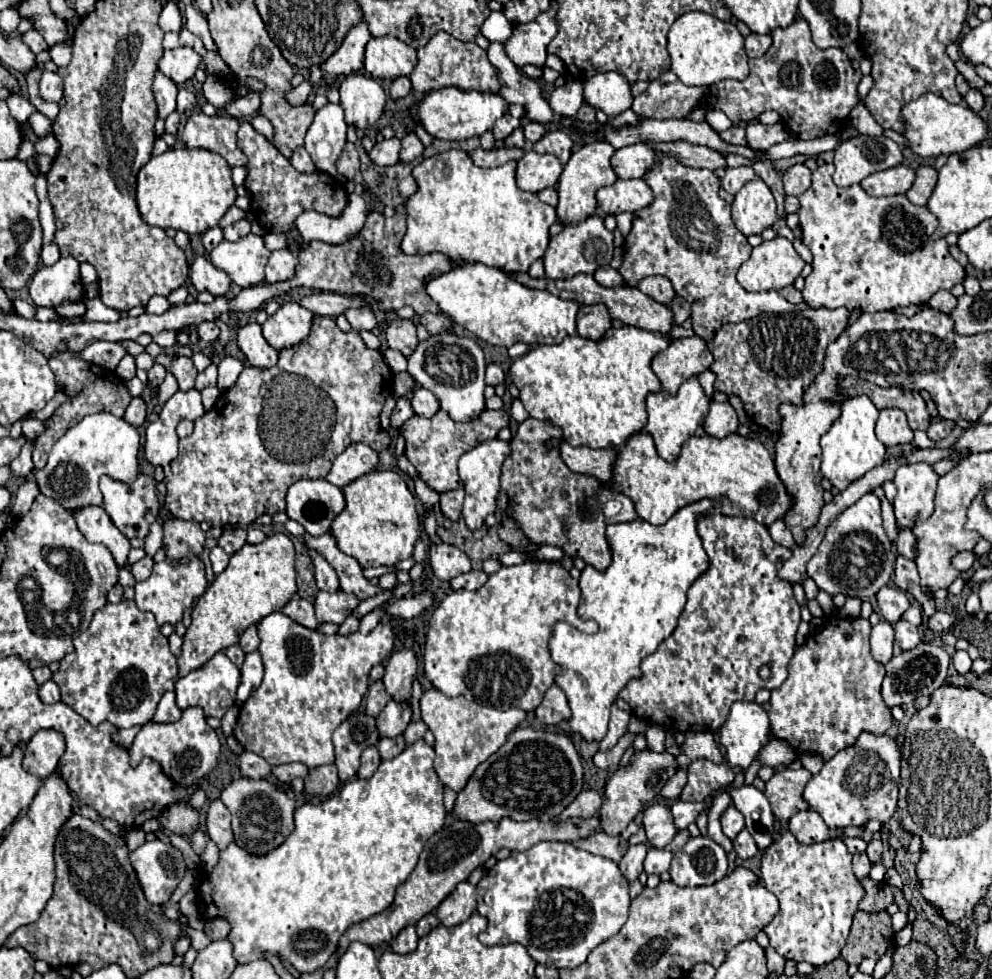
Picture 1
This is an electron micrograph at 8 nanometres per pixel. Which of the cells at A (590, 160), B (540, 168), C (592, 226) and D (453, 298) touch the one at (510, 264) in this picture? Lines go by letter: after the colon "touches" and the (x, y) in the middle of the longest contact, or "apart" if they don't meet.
A: touches (556, 214)
B: touches (517, 183)
C: touches (546, 248)
D: touches (488, 265)

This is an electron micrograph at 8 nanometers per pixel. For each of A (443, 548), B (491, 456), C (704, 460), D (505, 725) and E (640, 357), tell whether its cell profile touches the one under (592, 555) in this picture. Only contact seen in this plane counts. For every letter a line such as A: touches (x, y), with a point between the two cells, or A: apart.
A: apart
B: touches (503, 463)
C: touches (627, 496)
D: apart
E: touches (550, 423)

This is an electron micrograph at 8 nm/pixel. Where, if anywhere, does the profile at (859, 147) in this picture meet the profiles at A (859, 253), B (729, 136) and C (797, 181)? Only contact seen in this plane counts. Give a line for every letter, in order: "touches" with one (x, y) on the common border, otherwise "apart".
A: touches (840, 186)
B: apart
C: apart

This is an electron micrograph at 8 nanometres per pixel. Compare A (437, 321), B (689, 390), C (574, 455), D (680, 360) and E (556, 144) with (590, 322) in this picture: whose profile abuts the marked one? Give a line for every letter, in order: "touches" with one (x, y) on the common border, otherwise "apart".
A: apart
B: apart
C: apart
D: apart
E: apart

